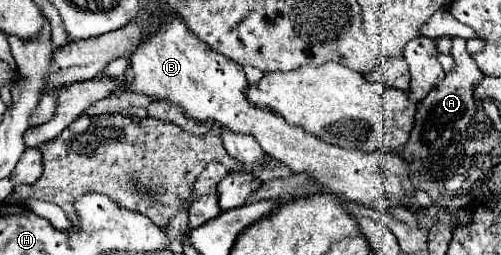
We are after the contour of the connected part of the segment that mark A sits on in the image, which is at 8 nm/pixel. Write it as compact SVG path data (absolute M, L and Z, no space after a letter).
M454 38L452 40L452 56L456 60L456 66L452 72L446 74L446 78L420 102L420 108L416 112L416 124L410 132L410 140L408 144L398 152L402 160L412 162L412 160L424 160L428 156L430 148L440 148L446 140L450 140L452 136L458 134L456 126L462 126L462 130L468 128L468 124L474 120L476 116L476 98L472 94L472 84L476 84L476 80L480 80L484 74L478 70L478 66L474 64L474 60L470 58L470 54L466 52L466 40L464 38Z

